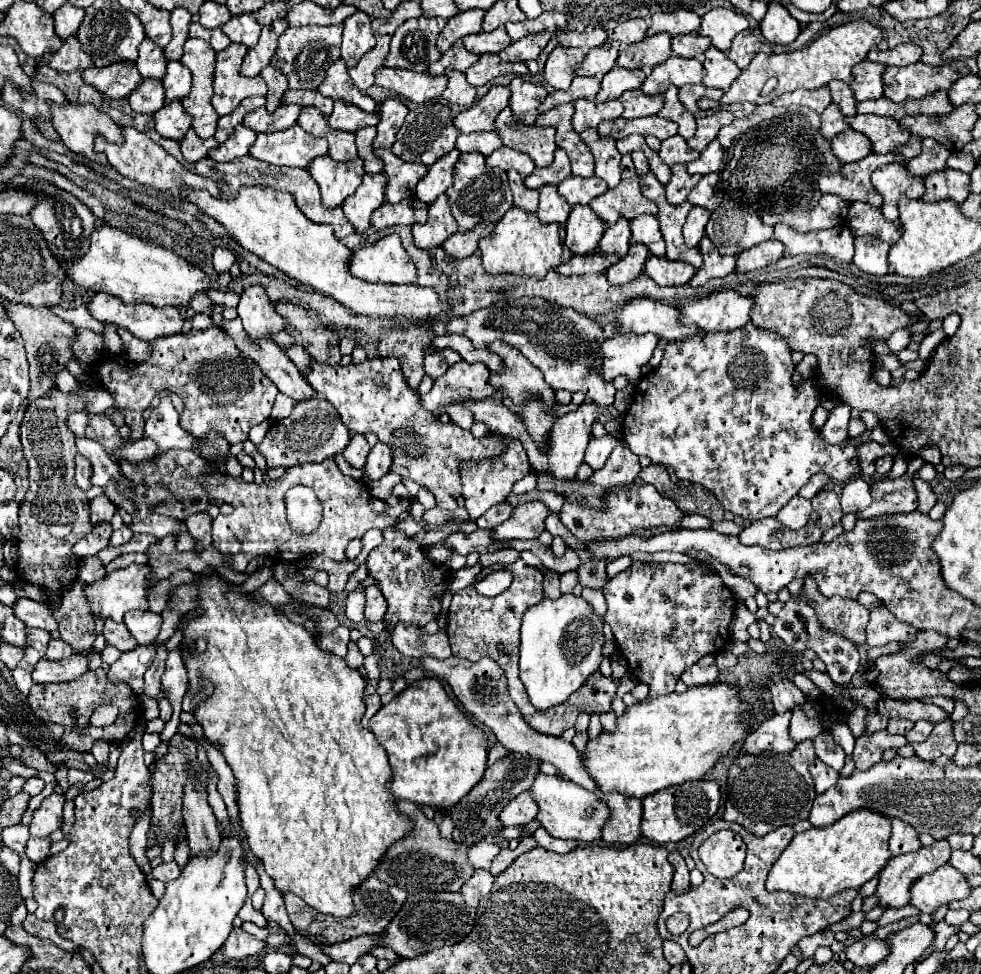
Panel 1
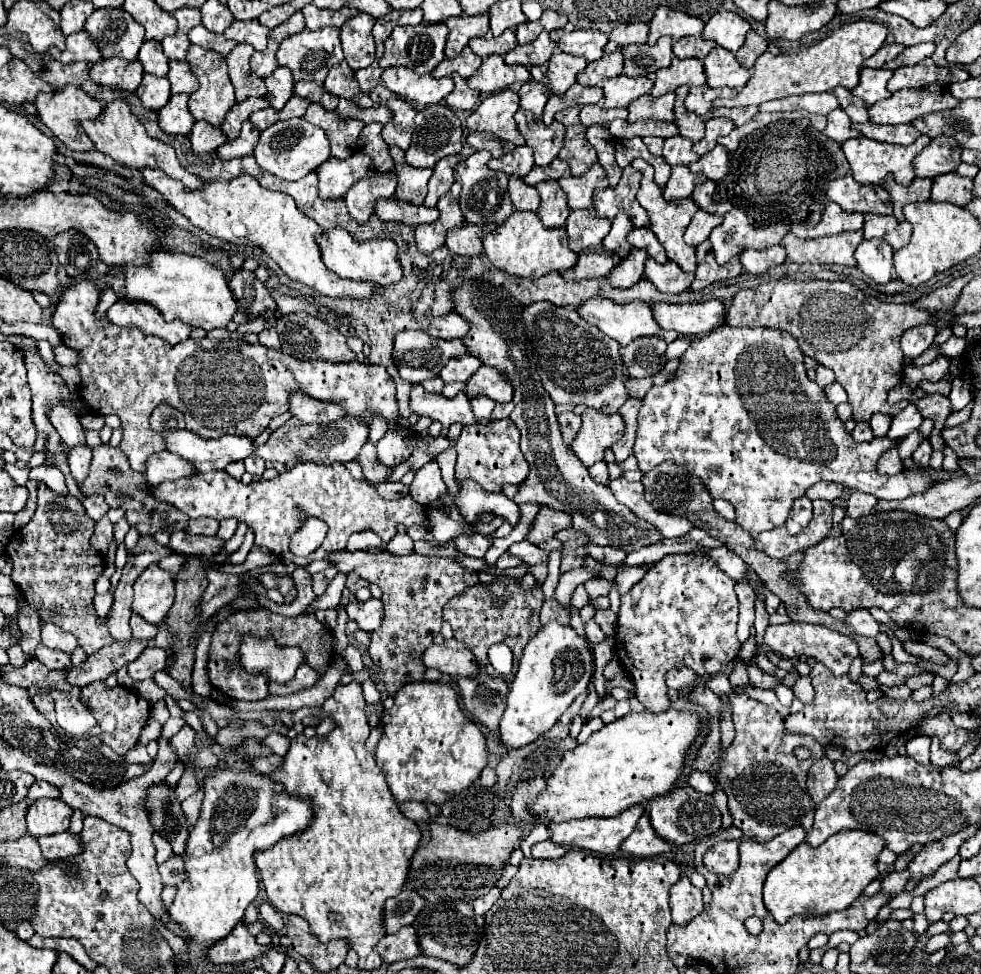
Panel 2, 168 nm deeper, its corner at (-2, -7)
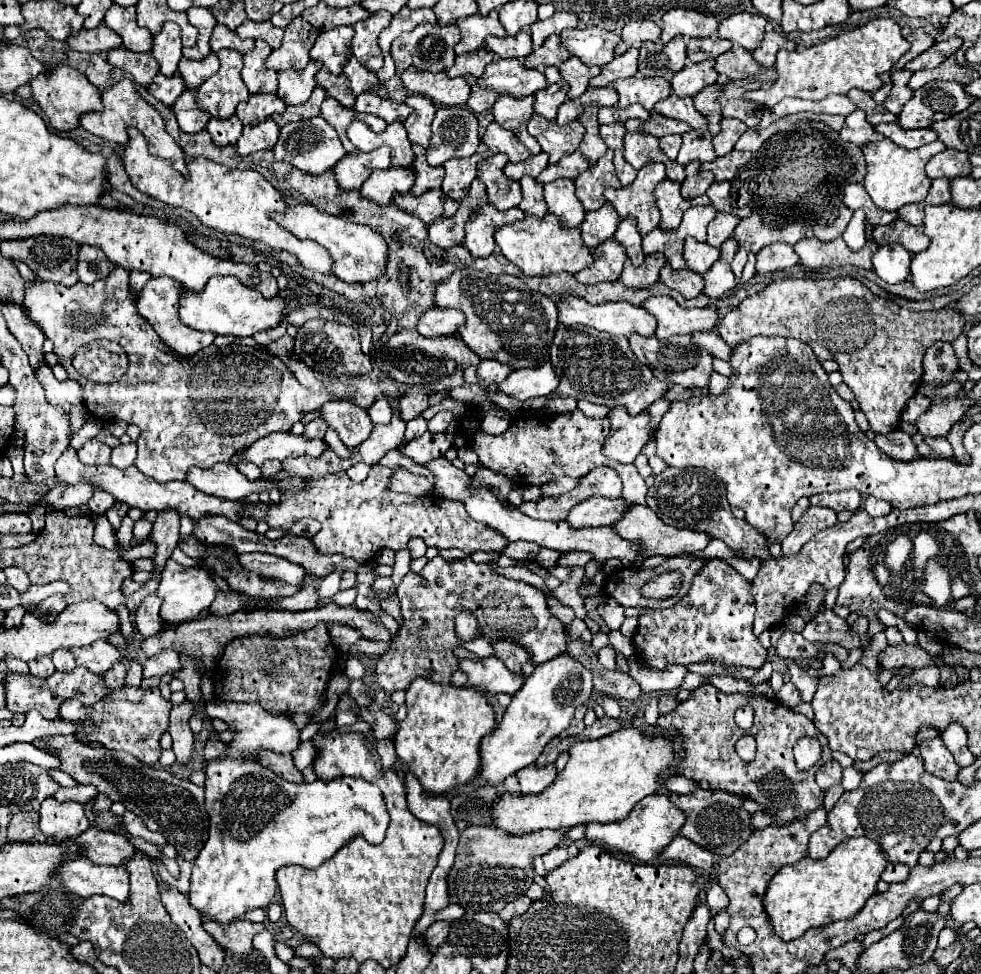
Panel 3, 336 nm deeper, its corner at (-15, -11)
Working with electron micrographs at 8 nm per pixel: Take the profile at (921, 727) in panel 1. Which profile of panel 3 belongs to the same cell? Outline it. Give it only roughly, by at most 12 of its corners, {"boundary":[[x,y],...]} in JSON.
{"boundary":[[941,737],[919,745],[925,771],[945,781],[957,779],[959,765]]}

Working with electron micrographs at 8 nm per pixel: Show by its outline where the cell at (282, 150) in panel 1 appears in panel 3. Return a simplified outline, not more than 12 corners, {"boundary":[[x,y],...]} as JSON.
{"boundary":[[325,119],[281,127],[275,161],[323,175],[345,149]]}

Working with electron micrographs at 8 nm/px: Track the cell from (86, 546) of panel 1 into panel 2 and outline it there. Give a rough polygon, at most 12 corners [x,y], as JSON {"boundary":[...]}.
{"boundary":[[104,515],[96,521],[92,547],[106,555],[112,523]]}

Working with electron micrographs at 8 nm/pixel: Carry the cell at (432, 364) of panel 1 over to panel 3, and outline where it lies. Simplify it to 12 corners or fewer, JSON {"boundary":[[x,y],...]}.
{"boundary":[[483,359],[477,365],[477,379],[485,385],[501,383],[511,369]]}

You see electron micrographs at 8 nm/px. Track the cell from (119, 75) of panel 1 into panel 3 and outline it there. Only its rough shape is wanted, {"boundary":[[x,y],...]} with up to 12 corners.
{"boundary":[[119,47],[107,53],[113,67],[143,87],[153,83],[159,65],[151,53],[137,55]]}

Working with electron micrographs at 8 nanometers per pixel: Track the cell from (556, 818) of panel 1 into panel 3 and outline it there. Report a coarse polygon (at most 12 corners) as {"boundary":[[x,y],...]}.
{"boundary":[[667,795],[619,823],[587,823],[585,839],[649,861],[685,823]]}

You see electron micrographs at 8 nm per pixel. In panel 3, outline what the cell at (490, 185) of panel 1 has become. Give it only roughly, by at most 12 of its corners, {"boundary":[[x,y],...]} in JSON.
{"boundary":[[507,155],[487,157],[477,167],[489,203],[499,211],[517,207],[521,187],[505,177]]}

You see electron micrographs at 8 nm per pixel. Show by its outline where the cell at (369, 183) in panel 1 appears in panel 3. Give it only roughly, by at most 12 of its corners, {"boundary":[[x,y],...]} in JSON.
{"boundary":[[413,169],[375,171],[361,195],[387,207],[395,193],[411,191]]}

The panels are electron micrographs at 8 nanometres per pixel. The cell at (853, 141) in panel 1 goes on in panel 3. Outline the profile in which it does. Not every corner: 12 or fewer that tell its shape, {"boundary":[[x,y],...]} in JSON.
{"boundary":[[891,139],[861,147],[865,189],[897,211],[927,197],[925,163],[945,145],[905,149]]}

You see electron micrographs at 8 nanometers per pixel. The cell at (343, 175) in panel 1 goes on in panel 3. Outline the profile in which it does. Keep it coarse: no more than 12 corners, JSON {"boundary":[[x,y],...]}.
{"boundary":[[389,147],[345,155],[335,167],[337,185],[359,189],[375,169],[389,169]]}

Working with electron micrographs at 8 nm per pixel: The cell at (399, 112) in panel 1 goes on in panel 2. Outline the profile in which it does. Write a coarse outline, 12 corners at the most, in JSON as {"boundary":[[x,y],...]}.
{"boundary":[[390,99],[392,121],[382,137],[390,147],[408,149],[416,109],[404,99]]}

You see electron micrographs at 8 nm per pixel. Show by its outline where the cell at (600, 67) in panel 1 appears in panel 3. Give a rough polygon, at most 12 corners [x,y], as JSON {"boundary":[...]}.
{"boundary":[[637,49],[615,57],[591,79],[591,87],[609,87],[637,73]]}

